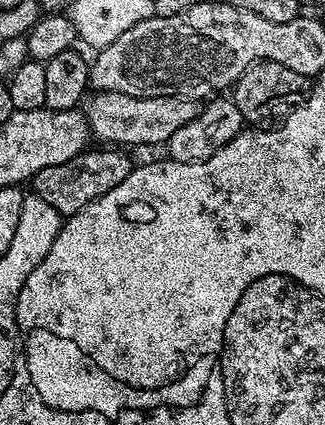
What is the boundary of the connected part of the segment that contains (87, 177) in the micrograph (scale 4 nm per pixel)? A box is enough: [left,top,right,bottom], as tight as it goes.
[30,149,133,217]

